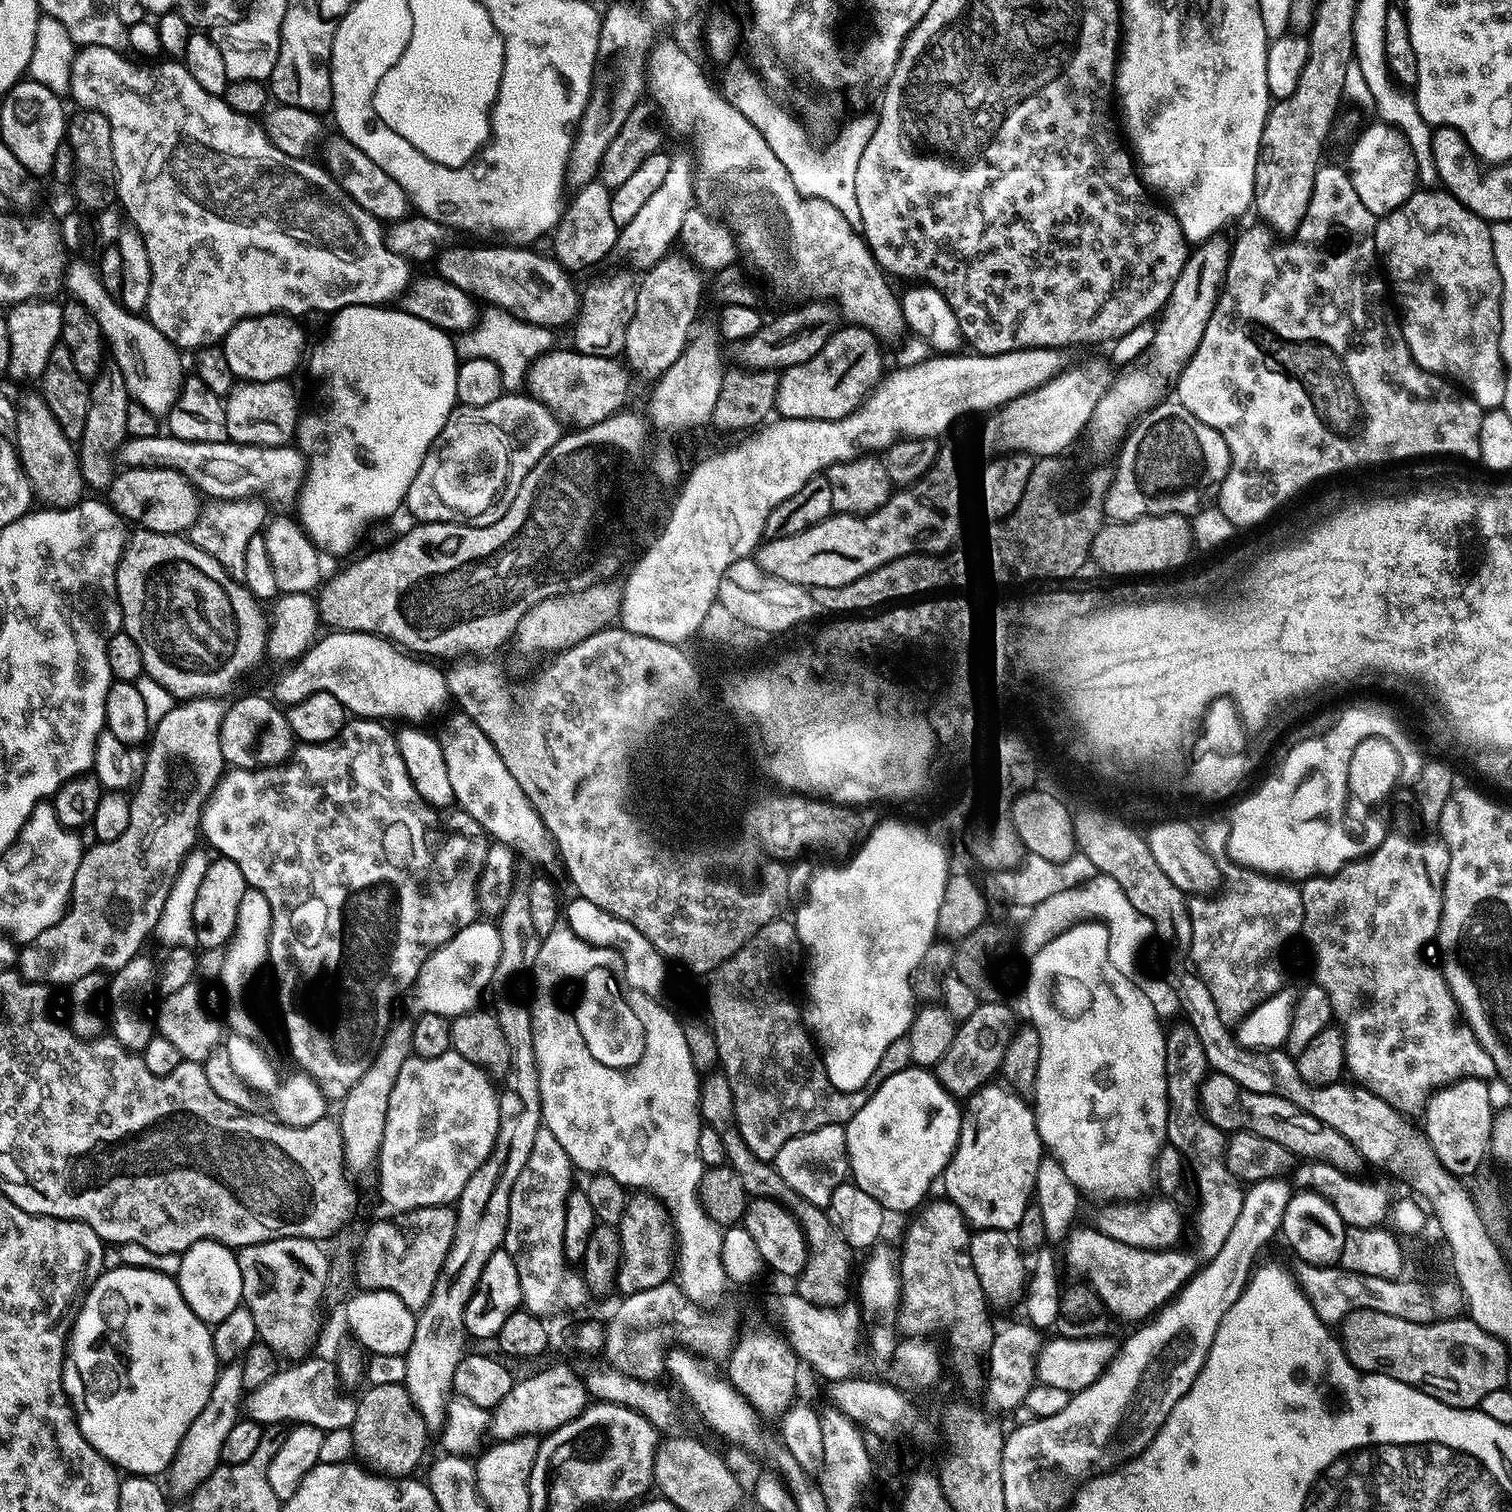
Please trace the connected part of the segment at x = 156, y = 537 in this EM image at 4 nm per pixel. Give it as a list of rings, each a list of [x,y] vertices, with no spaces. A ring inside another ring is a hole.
[[[136,530],[136,533],[131,533],[130,539],[127,541],[124,554],[120,557],[119,564],[116,565],[116,600],[120,603],[120,614],[122,617],[122,630],[126,634],[130,634],[130,638],[134,638],[134,642],[138,646],[138,650],[142,650],[142,662],[144,663],[144,675],[149,676],[150,679],[158,682],[162,687],[177,701],[183,702],[185,700],[190,699],[205,699],[205,698],[220,698],[223,697],[222,694],[230,691],[239,680],[240,676],[244,676],[247,674],[251,668],[256,668],[260,664],[260,659],[263,656],[266,656],[266,649],[268,647],[268,638],[270,633],[270,624],[266,619],[266,612],[263,612],[261,601],[257,600],[255,596],[252,595],[251,592],[248,591],[247,588],[244,587],[241,581],[236,580],[230,575],[230,573],[223,568],[222,565],[218,563],[214,558],[210,558],[210,554],[206,554],[201,550],[198,546],[194,546],[192,541],[185,538],[180,534],[169,534],[167,532],[149,532],[147,530]]]

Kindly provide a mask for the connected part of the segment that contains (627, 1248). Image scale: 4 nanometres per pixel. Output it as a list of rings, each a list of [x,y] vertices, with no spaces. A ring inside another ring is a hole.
[[[644,1190],[629,1195],[618,1231],[620,1270],[616,1275],[616,1285],[619,1291],[622,1290],[621,1293],[631,1294],[650,1290],[670,1280],[674,1272],[674,1257],[678,1252],[678,1241],[668,1209],[655,1196]]]

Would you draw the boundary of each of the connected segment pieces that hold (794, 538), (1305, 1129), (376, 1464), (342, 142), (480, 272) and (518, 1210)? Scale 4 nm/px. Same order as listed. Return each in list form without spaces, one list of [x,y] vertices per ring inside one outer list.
[[[881,510],[880,516],[873,512],[833,514],[798,534],[765,539],[754,553],[754,561],[766,575],[784,584],[801,584],[805,590],[811,590],[818,586],[844,586],[846,582],[904,556],[908,544],[912,544],[908,532],[892,532],[892,528],[888,528],[888,516]]]
[[[1212,1072],[1205,1079],[1200,1088],[1200,1107],[1204,1109],[1204,1116],[1209,1122],[1221,1128],[1225,1134],[1253,1132],[1262,1138],[1270,1138],[1270,1142],[1278,1142],[1278,1146],[1286,1146],[1293,1157],[1329,1164],[1349,1174],[1359,1173],[1359,1168],[1365,1167],[1356,1147],[1338,1134],[1338,1130],[1318,1122],[1318,1118],[1294,1106],[1294,1102],[1286,1102],[1286,1098],[1278,1098],[1274,1094],[1254,1094],[1254,1090],[1238,1086],[1234,1078],[1226,1078],[1226,1074],[1221,1072]]]
[[[403,1383],[371,1385],[356,1400],[356,1413],[350,1429],[355,1459],[373,1473],[389,1478],[408,1478],[420,1464],[428,1448],[430,1430],[414,1406]]]
[[[333,134],[328,141],[326,140],[323,141],[323,144],[325,143],[323,167],[332,175],[336,185],[341,188],[345,196],[358,202],[358,206],[362,206],[374,219],[381,222],[403,220],[409,215],[408,196],[402,190],[402,186],[398,186],[398,182],[394,182],[394,178],[390,178],[390,174],[382,170],[382,166],[366,158],[366,154],[358,150],[358,146],[354,146],[342,135]]]
[[[456,244],[453,248],[448,247],[441,247],[435,257],[435,271],[446,282],[458,286],[458,290],[462,290],[467,296],[473,297],[477,301],[485,300],[485,305],[498,307],[509,312],[518,320],[524,320],[528,324],[540,324],[551,330],[558,330],[563,324],[568,326],[575,321],[576,313],[580,311],[581,293],[578,288],[576,292],[575,286],[572,285],[573,277],[561,268],[551,255],[543,256],[540,252],[531,252],[533,249],[528,246],[463,248],[462,245]]]
[[[541,1127],[534,1136],[527,1166],[514,1182],[510,1196],[510,1214],[503,1249],[511,1256],[518,1272],[523,1307],[541,1318],[564,1310],[580,1308],[590,1300],[588,1287],[579,1271],[572,1272],[562,1250],[566,1220],[566,1198],[573,1189],[572,1160],[554,1134]]]

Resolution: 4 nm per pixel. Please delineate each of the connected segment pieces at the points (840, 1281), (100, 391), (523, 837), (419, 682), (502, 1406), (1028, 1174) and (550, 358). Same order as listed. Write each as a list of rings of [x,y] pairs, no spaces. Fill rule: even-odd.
[[[731,1124],[725,1132],[721,1132],[720,1137],[724,1143],[726,1164],[737,1172],[747,1195],[758,1200],[776,1200],[779,1204],[783,1204],[800,1224],[802,1234],[808,1243],[808,1261],[795,1281],[797,1284],[794,1286],[794,1292],[819,1307],[839,1309],[847,1305],[850,1300],[848,1283],[851,1280],[853,1283],[854,1280],[854,1272],[852,1276],[854,1249],[844,1241],[842,1234],[838,1234],[838,1230],[830,1222],[827,1211],[814,1206],[814,1202],[806,1202],[806,1198],[790,1190],[790,1186],[782,1182],[782,1174],[778,1174],[775,1163],[755,1156],[752,1148],[746,1146],[735,1124]]]
[[[105,359],[99,375],[89,387],[86,425],[83,426],[83,434],[78,441],[80,473],[83,474],[85,485],[91,489],[92,487],[100,488],[100,490],[107,489],[109,482],[112,481],[114,475],[113,455],[119,451],[119,447],[127,439],[126,416],[128,416],[131,405],[132,399],[128,393],[124,372],[116,360]]]
[[[455,712],[442,726],[436,737],[449,771],[450,786],[454,789],[454,802],[478,822],[481,831],[497,843],[516,847],[517,853],[542,864],[553,859],[554,850],[541,816],[522,793],[517,779],[507,770],[497,748],[480,727],[463,712]]]
[[[331,631],[325,633],[324,638],[319,637],[313,645],[304,653],[304,655],[298,660],[293,666],[287,667],[288,669],[278,680],[275,688],[273,697],[277,703],[287,706],[289,704],[297,704],[302,701],[303,698],[309,697],[310,694],[328,692],[337,698],[338,702],[342,702],[345,711],[361,719],[379,719],[387,720],[386,718],[394,718],[396,720],[404,720],[400,722],[407,722],[410,724],[420,724],[422,720],[430,717],[438,710],[442,709],[446,700],[449,701],[450,693],[447,681],[447,675],[445,671],[440,671],[436,667],[430,665],[429,661],[420,659],[419,657],[406,653],[403,649],[400,649],[397,645],[391,641],[384,640],[380,636],[370,635],[368,632],[337,632]]]
[[[556,1364],[553,1368],[544,1368],[525,1380],[517,1379],[510,1394],[498,1402],[490,1424],[497,1441],[516,1440],[519,1436],[547,1434],[566,1426],[573,1418],[584,1412],[590,1400],[587,1383],[568,1364]]]
[[[989,1082],[974,1095],[967,1097],[963,1105],[960,1137],[942,1173],[942,1185],[944,1184],[943,1195],[951,1200],[952,1205],[961,1212],[973,1229],[993,1228],[1012,1232],[1018,1228],[1022,1216],[1033,1203],[1042,1145],[1033,1105],[1029,1101],[1027,1104],[1022,1097],[1024,1096],[1017,1094],[1011,1087],[999,1088],[996,1082]]]
[[[575,350],[542,353],[528,368],[526,392],[539,404],[544,404],[561,425],[579,430],[614,416],[625,407],[629,373],[619,359],[591,356]],[[628,375],[628,376],[627,376]],[[572,424],[572,425],[568,425]]]

